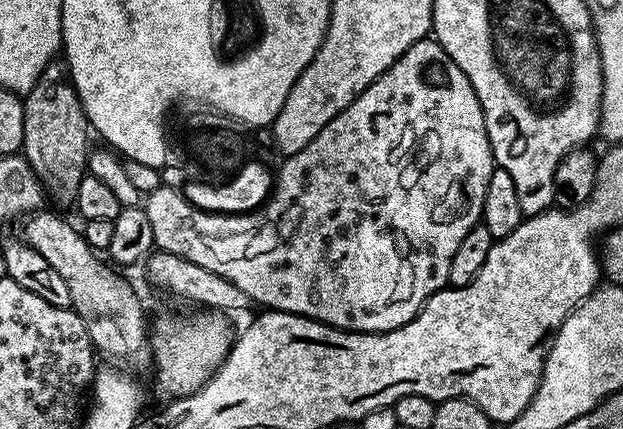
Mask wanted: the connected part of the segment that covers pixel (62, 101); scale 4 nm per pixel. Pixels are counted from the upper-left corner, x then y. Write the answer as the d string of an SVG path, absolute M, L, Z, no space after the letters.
M54 58L42 70L40 80L23 97L24 117L26 118L26 134L24 135L24 147L22 154L28 159L29 165L36 172L36 176L43 185L43 191L53 196L60 204L75 205L76 195L78 194L78 182L88 172L88 132L90 136L90 125L88 115L84 112L82 102L78 98L76 88L72 85L72 75L67 63L63 59Z

